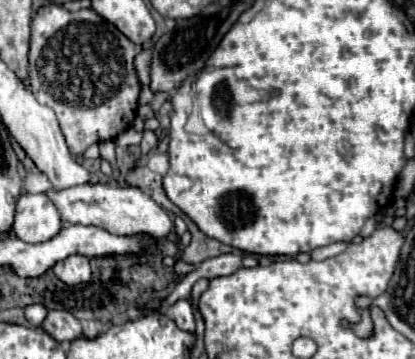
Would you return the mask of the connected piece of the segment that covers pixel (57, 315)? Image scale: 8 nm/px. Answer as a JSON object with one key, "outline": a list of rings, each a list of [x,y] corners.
{"outline":[[[51,310],[49,314],[47,314],[47,318],[43,320],[43,324],[41,324],[41,328],[51,336],[51,338],[55,338],[57,342],[63,342],[63,340],[75,340],[77,336],[81,336],[81,324],[79,324],[79,320],[73,316],[73,314],[69,314],[69,312],[65,312],[65,310]]]}

